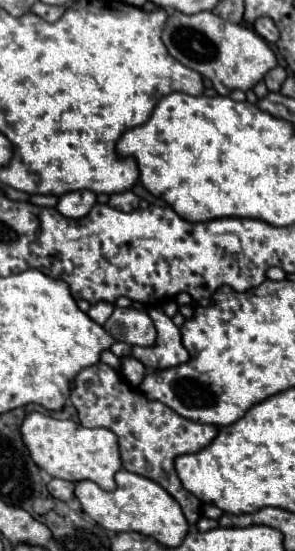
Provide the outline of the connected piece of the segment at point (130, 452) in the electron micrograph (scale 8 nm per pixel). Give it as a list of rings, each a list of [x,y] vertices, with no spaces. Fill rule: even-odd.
[[[97,363],[83,369],[75,377],[75,383],[77,383],[77,391],[71,393],[71,401],[77,407],[81,425],[105,427],[113,431],[119,439],[119,453],[121,453],[123,469],[131,473],[139,473],[159,483],[171,497],[177,499],[189,525],[195,527],[201,517],[201,511],[199,511],[201,501],[193,493],[183,489],[181,481],[177,479],[173,459],[177,455],[197,453],[199,449],[207,447],[217,435],[217,427],[179,417],[173,409],[169,409],[167,405],[159,401],[147,401],[137,387],[129,385],[113,367],[105,363]]]

